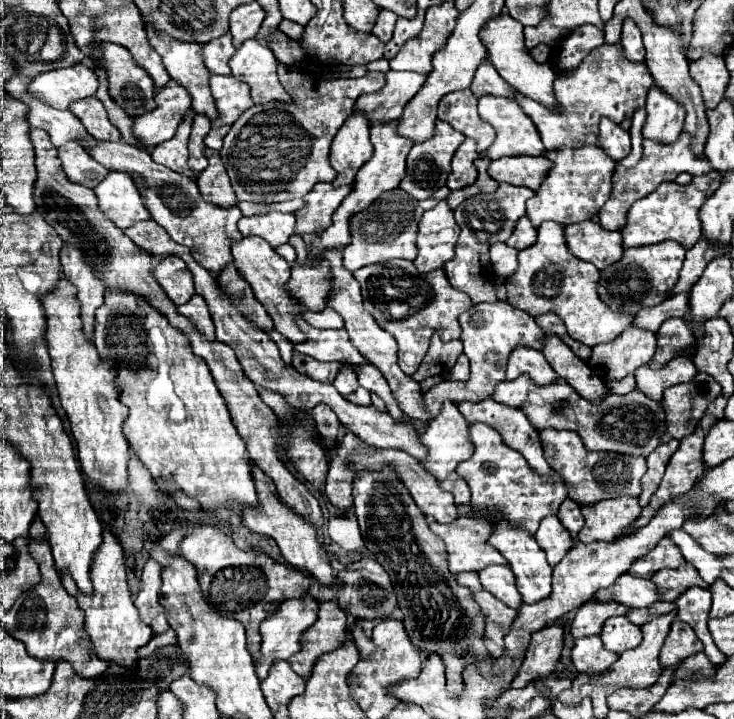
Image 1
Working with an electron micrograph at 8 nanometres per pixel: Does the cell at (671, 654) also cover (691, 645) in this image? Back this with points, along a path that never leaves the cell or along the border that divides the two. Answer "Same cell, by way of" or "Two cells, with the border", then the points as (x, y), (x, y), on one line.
Same cell, by way of (680, 650)

